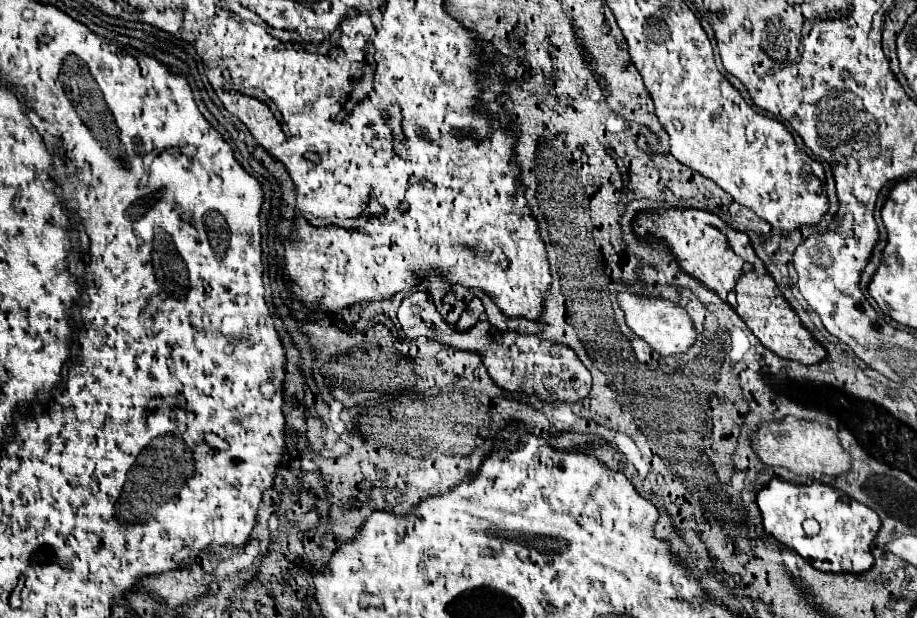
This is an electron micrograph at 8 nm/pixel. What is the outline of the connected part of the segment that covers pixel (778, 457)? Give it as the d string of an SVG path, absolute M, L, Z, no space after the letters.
M787 416L783 422L765 424L753 432L753 448L767 466L783 466L797 476L841 476L851 470L851 454L841 446L837 434L827 424L819 424L815 420Z

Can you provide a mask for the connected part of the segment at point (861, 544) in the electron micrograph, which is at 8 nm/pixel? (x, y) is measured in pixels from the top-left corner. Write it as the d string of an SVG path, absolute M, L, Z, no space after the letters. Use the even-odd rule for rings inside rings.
M773 478L769 486L757 494L757 504L763 514L765 532L793 548L817 570L861 574L873 566L871 542L881 528L881 520L871 508L849 498L847 494L839 494L837 488L817 482L797 486L781 478ZM809 518L817 520L821 526L817 536L807 536L803 530L803 522Z

